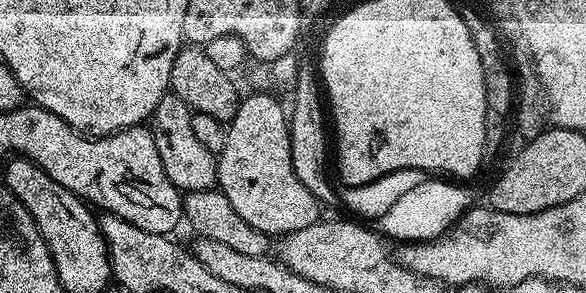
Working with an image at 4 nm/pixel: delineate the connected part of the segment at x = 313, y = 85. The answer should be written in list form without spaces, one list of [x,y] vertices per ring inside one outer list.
[[[307,47],[303,52],[296,54],[298,63],[298,79],[294,93],[291,95],[293,107],[290,106],[288,125],[290,127],[290,155],[293,159],[293,169],[297,172],[297,177],[310,193],[319,200],[320,204],[336,202],[337,191],[333,189],[327,177],[327,149],[329,153],[329,133],[325,131],[325,109],[321,107],[323,97],[319,84],[319,73],[317,70],[318,54],[311,47]]]

